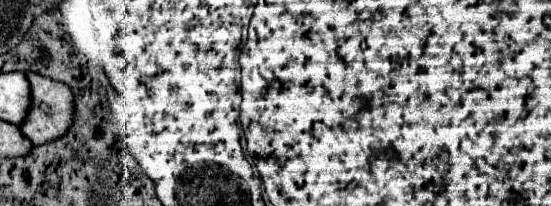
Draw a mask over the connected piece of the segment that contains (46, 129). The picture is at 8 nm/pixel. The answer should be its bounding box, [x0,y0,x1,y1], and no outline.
[19,72,73,146]

